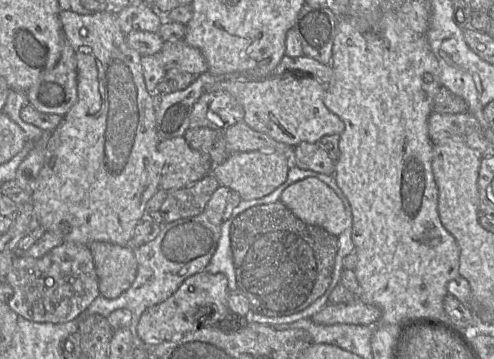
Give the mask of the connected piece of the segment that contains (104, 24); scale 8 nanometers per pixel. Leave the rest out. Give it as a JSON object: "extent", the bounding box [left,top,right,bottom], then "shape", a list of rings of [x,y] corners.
{"extent":[31,8,163,246],"shape":[[[112,8],[82,15],[71,10],[60,11],[59,17],[62,25],[62,33],[65,40],[73,48],[77,59],[77,101],[56,129],[51,131],[51,138],[46,149],[46,162],[39,172],[31,196],[31,203],[39,225],[45,230],[59,235],[64,242],[76,242],[90,245],[92,242],[108,242],[120,246],[130,246],[136,225],[142,220],[147,212],[146,205],[160,188],[160,179],[163,168],[163,156],[158,150],[160,139],[156,128],[156,117],[153,105],[153,94],[150,93],[144,81],[141,64],[142,56],[128,46],[126,34],[120,29],[117,10]]]}

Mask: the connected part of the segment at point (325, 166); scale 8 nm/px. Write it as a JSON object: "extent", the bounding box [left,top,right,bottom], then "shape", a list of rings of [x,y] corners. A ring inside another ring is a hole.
{"extent":[292,142,335,176],"shape":[[[302,142],[294,147],[292,165],[303,170],[312,170],[334,176],[335,162],[329,157],[319,142]]]}

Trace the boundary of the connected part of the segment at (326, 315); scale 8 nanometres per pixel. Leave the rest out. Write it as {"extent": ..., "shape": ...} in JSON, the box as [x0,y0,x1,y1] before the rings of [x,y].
{"extent":[311,298,381,326],"shape":[[[357,298],[353,302],[328,304],[311,319],[319,325],[355,324],[375,326],[381,318],[379,308]]]}

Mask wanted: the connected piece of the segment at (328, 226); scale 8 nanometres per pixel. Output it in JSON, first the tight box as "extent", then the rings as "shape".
{"extent":[280,177,346,236],"shape":[[[307,177],[291,184],[283,191],[280,201],[303,222],[321,227],[335,236],[346,229],[346,212],[341,199],[316,177]]]}

